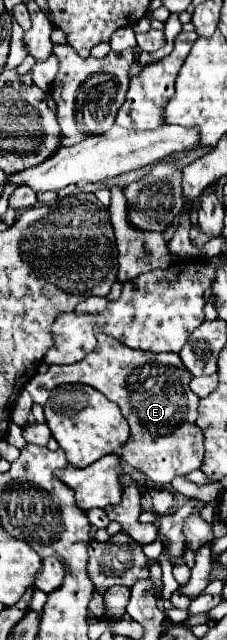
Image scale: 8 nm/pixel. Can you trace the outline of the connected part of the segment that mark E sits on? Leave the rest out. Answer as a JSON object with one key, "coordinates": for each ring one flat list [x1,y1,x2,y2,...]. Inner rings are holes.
{"coordinates":[[97,333,97,347,93,353,73,365,49,365,49,371,45,375,37,373,37,377,33,377,25,389,39,405,45,405,51,389,63,383,83,383,99,389,107,399,119,405,131,427,131,435,121,447,121,459,143,471,159,487,165,487,173,481,173,477,199,469,203,461,203,433,195,425,199,397,191,393,189,381,191,373,185,369,181,359,127,349,117,339,105,337,105,333],[177,379,179,397,171,397,169,389]]}

